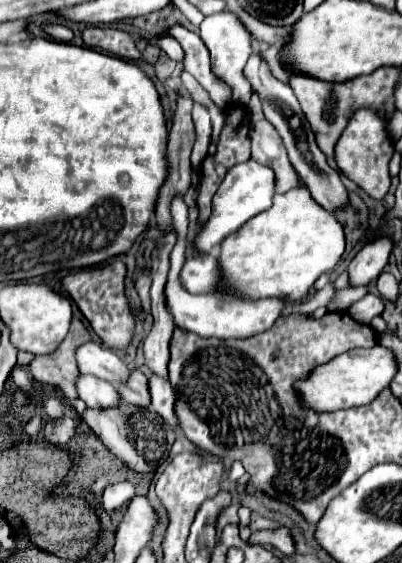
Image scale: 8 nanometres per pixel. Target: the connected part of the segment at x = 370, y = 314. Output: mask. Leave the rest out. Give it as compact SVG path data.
M365 294L361 300L357 300L357 302L349 308L349 314L351 314L351 318L355 318L357 322L371 324L371 320L373 320L375 316L381 316L383 310L385 310L385 304L383 304L383 298L381 298L381 296Z

